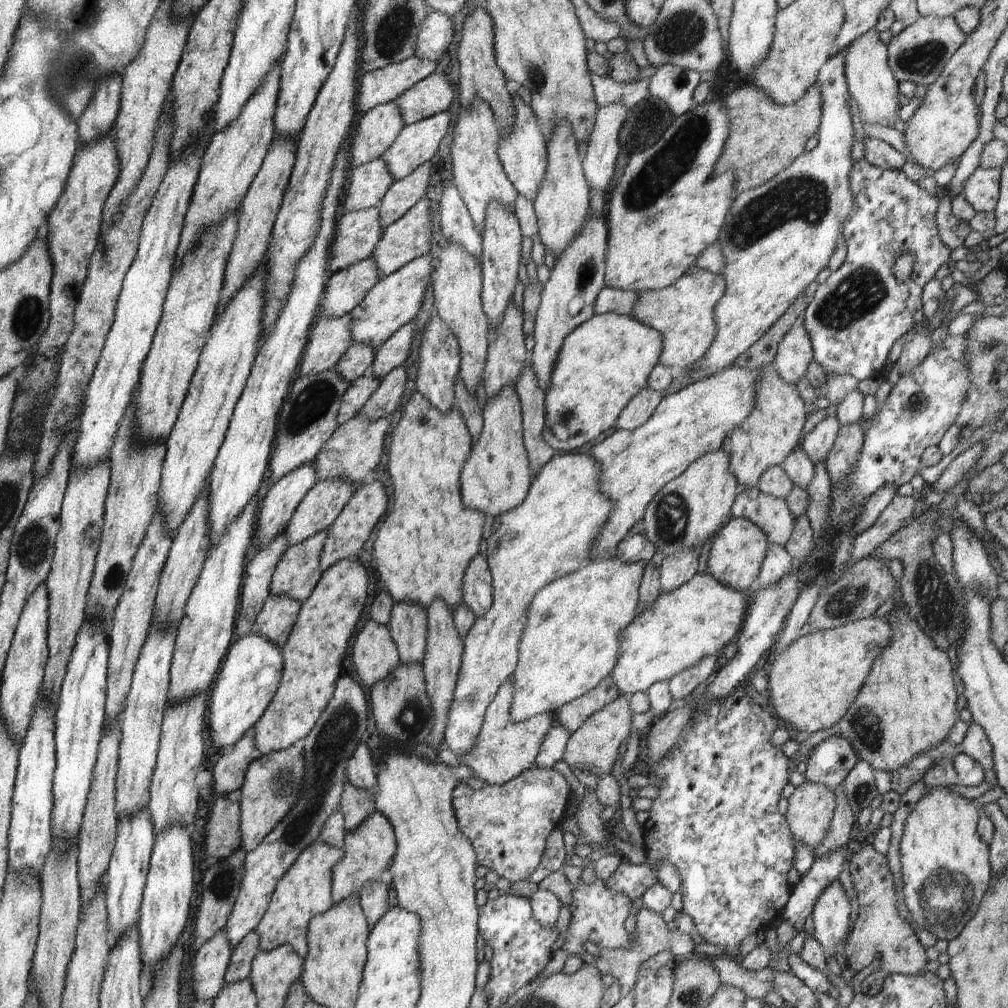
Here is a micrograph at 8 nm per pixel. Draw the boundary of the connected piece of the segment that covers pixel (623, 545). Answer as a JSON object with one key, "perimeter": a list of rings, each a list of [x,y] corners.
{"perimeter":[[[638,521],[617,544],[614,556],[626,564],[649,563],[657,548],[648,540],[644,521]]]}

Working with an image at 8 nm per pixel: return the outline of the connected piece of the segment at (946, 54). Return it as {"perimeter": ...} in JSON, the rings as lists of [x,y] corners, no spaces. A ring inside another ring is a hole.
{"perimeter":[[[920,17],[914,24],[907,25],[897,36],[893,36],[887,44],[888,62],[895,79],[930,86],[952,55],[964,44],[966,35],[956,24],[954,17]]]}

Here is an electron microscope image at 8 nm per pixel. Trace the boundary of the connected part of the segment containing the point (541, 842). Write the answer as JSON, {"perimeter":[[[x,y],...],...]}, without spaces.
{"perimeter":[[[532,766],[506,784],[487,785],[478,790],[470,788],[460,779],[453,790],[452,806],[459,829],[472,843],[477,864],[494,870],[500,878],[514,883],[527,880],[538,868],[547,836],[564,822],[566,804],[571,795],[570,786],[558,771]]]}

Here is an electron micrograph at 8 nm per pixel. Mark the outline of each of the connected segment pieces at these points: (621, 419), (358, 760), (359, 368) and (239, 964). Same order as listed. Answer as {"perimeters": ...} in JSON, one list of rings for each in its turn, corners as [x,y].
{"perimeters":[[[[650,388],[642,389],[633,396],[615,420],[615,428],[631,431],[642,426],[654,414],[662,393]]],[[[366,742],[358,743],[356,750],[348,759],[346,768],[347,781],[359,789],[375,789],[377,786],[375,762]]],[[[354,343],[342,355],[334,366],[334,370],[348,383],[360,378],[373,363],[375,349],[365,344]]],[[[257,929],[249,932],[234,948],[225,974],[226,984],[237,983],[249,978],[251,962],[260,951]]]]}

